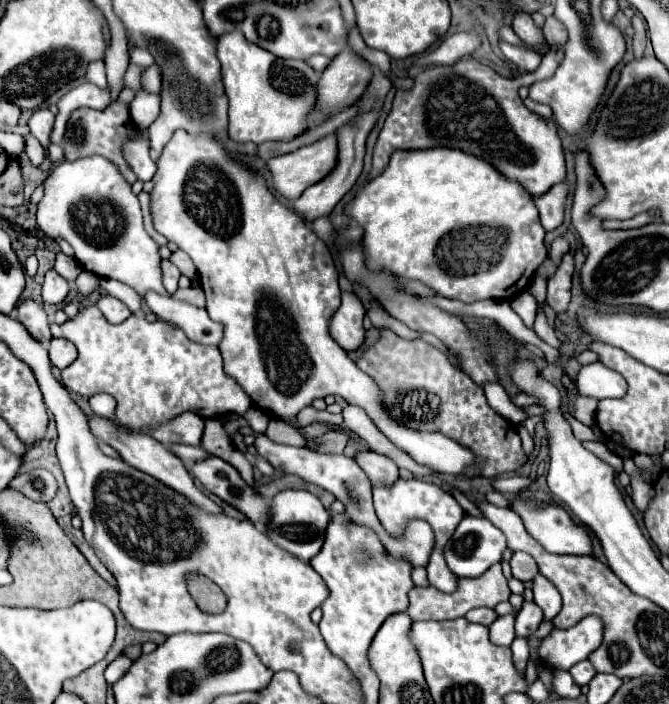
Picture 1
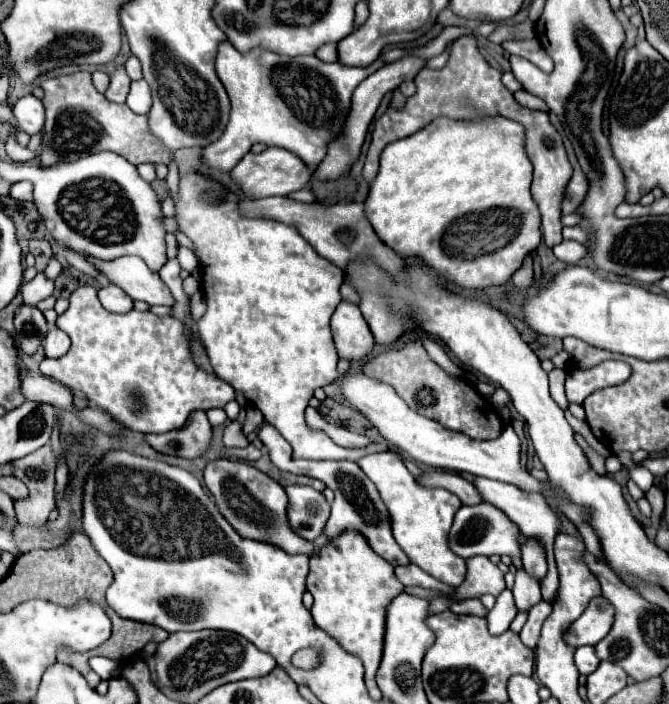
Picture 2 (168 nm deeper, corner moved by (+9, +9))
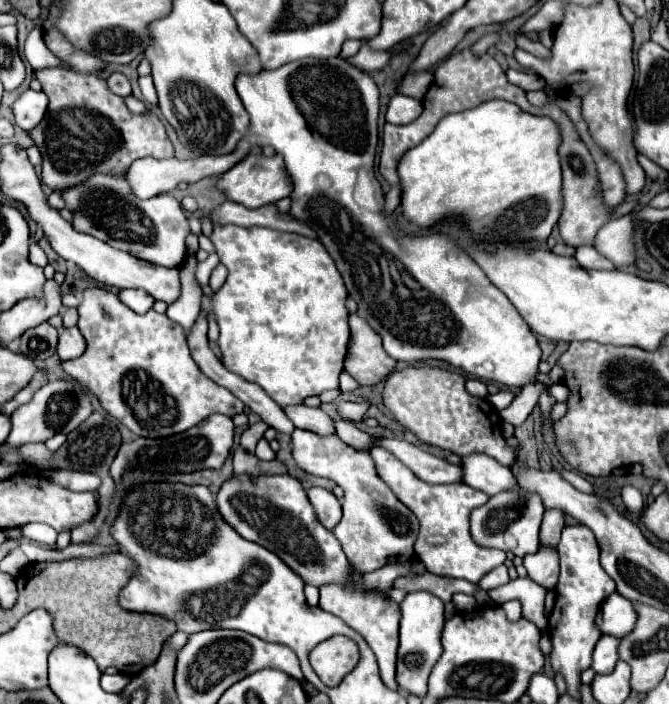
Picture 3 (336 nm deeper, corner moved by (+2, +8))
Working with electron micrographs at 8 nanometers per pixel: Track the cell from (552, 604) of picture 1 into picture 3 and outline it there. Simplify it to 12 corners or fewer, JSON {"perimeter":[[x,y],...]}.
{"perimeter":[[545,510],[541,546],[555,548],[563,530],[563,512]]}

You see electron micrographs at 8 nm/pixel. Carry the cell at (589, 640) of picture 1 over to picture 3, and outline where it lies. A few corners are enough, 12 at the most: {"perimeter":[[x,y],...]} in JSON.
{"perimeter":[[613,592],[595,624],[601,634],[623,638],[637,614],[631,600]]}

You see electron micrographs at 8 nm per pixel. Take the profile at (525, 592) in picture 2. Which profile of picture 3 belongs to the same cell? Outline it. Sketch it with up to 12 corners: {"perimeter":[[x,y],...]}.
{"perimeter":[[553,548],[523,558],[529,578],[553,590],[559,558]]}

